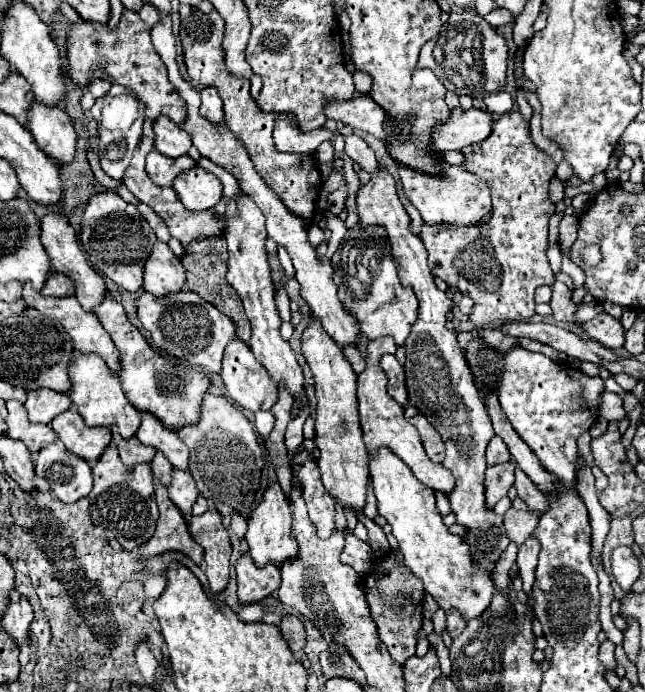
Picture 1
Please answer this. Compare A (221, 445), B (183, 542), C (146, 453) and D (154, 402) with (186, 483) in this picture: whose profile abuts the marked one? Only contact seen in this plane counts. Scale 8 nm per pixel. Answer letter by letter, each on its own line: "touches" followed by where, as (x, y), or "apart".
A: touches (194, 480)
B: touches (176, 505)
C: apart
D: apart

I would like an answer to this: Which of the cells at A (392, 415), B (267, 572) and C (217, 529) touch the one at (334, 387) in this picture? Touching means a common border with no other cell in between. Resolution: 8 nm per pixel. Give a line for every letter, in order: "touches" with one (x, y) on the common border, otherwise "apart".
A: touches (359, 418)
B: apart
C: apart

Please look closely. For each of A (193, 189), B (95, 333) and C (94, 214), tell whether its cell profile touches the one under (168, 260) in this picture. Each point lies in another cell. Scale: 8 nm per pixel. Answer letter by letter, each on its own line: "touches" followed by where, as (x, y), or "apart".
A: apart
B: apart
C: touches (144, 263)

